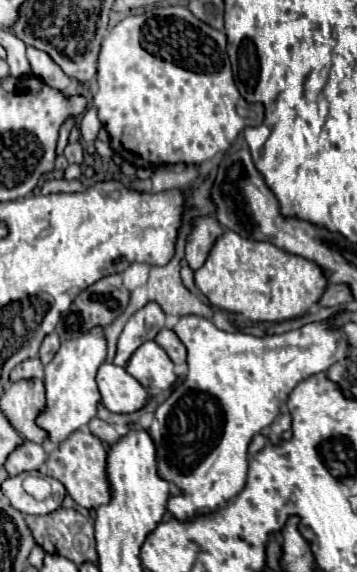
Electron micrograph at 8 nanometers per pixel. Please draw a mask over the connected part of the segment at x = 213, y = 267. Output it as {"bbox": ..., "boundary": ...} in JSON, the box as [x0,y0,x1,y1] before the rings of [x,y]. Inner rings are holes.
{"bbox":[194,230,328,322],"boundary":[[[228,230],[216,240],[204,266],[194,272],[194,284],[214,308],[242,314],[254,322],[282,322],[308,312],[328,282],[314,262]]]}

